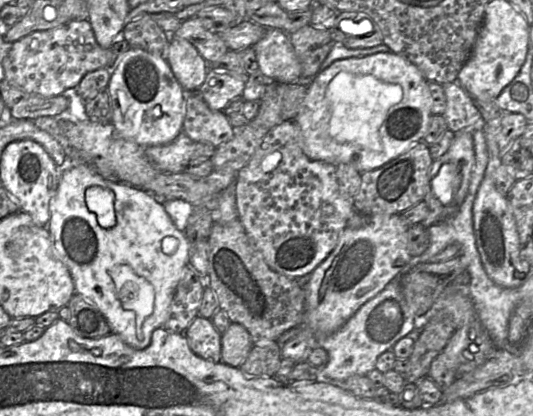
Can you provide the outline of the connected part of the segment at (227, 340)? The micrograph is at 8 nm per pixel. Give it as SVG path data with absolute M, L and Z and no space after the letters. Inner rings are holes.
M230 323L221 337L221 362L232 367L240 367L253 344L253 340L244 326Z

